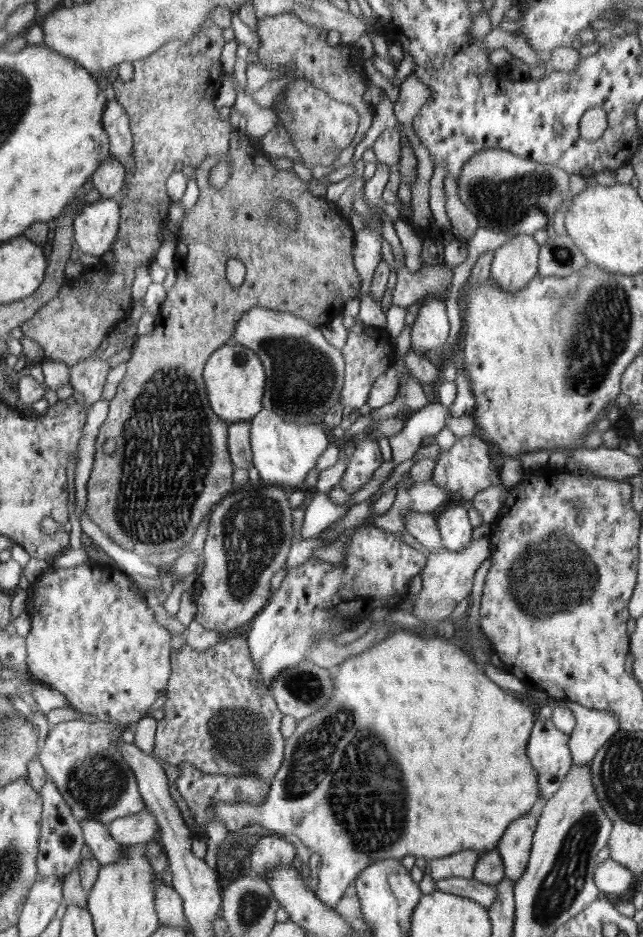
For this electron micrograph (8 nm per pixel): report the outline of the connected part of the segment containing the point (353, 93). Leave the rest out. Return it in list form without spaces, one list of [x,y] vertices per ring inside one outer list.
[[[279,14],[271,18],[261,18],[257,20],[257,38],[261,40],[261,46],[257,50],[259,64],[265,66],[265,70],[279,68],[279,66],[295,66],[295,68],[285,68],[285,72],[279,76],[287,76],[291,80],[307,80],[315,88],[321,88],[327,92],[327,98],[335,98],[337,102],[351,104],[353,108],[359,108],[359,142],[365,140],[363,134],[369,128],[369,118],[373,110],[369,106],[359,106],[363,104],[361,96],[365,92],[365,80],[363,76],[355,70],[353,64],[349,64],[349,56],[341,56],[341,46],[329,46],[325,42],[327,28],[319,28],[313,24],[303,22],[295,14]]]

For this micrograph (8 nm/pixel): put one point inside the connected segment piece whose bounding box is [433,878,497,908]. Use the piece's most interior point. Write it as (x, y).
(484, 895)

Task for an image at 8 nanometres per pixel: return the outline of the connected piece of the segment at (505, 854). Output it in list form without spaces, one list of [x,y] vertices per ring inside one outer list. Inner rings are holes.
[[[537,800],[535,806],[525,816],[513,820],[507,826],[507,830],[503,832],[503,836],[495,846],[505,866],[505,878],[509,878],[513,884],[523,876],[527,868],[531,844],[533,844],[533,832],[537,830],[537,820],[543,812],[543,806],[545,800]]]

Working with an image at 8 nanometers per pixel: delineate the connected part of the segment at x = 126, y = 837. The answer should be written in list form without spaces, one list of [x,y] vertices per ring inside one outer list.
[[[143,808],[135,816],[125,816],[119,820],[113,820],[107,824],[111,836],[119,846],[135,846],[145,844],[153,840],[153,836],[159,832],[159,824],[155,820],[155,814]]]

